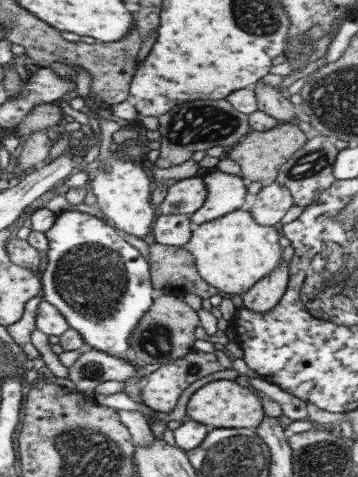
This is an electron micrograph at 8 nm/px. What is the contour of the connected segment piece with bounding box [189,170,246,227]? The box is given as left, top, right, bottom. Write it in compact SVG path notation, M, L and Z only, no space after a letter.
M211 170L199 177L203 179L207 192L203 204L189 215L193 227L241 208L246 183L241 176Z

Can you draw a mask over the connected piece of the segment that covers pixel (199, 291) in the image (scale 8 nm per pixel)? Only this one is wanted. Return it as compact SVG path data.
M156 242L149 244L148 251L149 281L154 294L197 294L202 299L218 294L198 275L195 259L183 247Z

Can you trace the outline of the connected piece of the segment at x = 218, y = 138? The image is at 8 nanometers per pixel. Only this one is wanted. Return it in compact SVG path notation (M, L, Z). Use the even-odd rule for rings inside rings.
M225 99L182 102L157 116L157 120L160 147L157 159L151 162L151 168L167 169L177 166L191 159L193 152L205 151L211 146L222 146L228 149L238 143L250 129L247 115L236 112Z

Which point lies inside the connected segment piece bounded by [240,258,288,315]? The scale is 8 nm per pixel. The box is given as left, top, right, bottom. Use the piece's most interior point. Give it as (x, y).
(263, 296)

